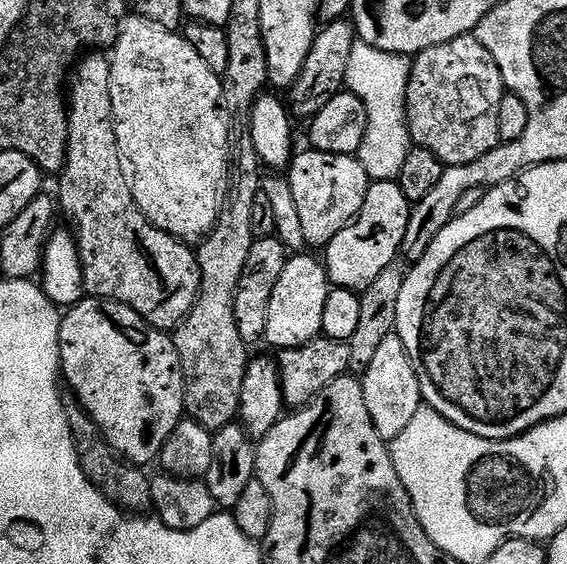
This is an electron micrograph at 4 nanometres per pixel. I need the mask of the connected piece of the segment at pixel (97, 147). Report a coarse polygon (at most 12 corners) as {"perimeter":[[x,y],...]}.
{"perimeter":[[109,60],[66,91],[58,211],[83,290],[175,332],[200,269],[132,201]]}

